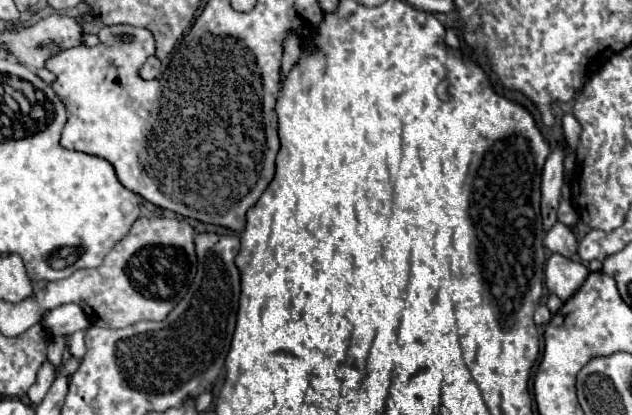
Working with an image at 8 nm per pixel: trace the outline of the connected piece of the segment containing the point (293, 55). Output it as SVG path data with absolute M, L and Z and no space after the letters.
M289 35L285 45L283 45L283 75L287 75L293 65L299 61L299 55L301 55L301 47L299 47L301 39L295 37L295 35Z

